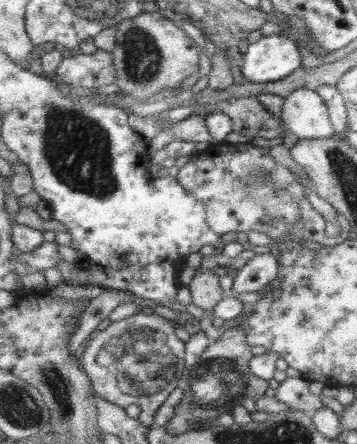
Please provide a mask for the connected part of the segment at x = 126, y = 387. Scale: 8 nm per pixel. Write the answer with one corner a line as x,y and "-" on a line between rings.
138,312
111,322
105,330
98,332
83,353
81,363
102,398
124,408
132,404
139,406
142,409
140,422
151,428
160,407
189,375
188,346
188,336
180,331
177,321

